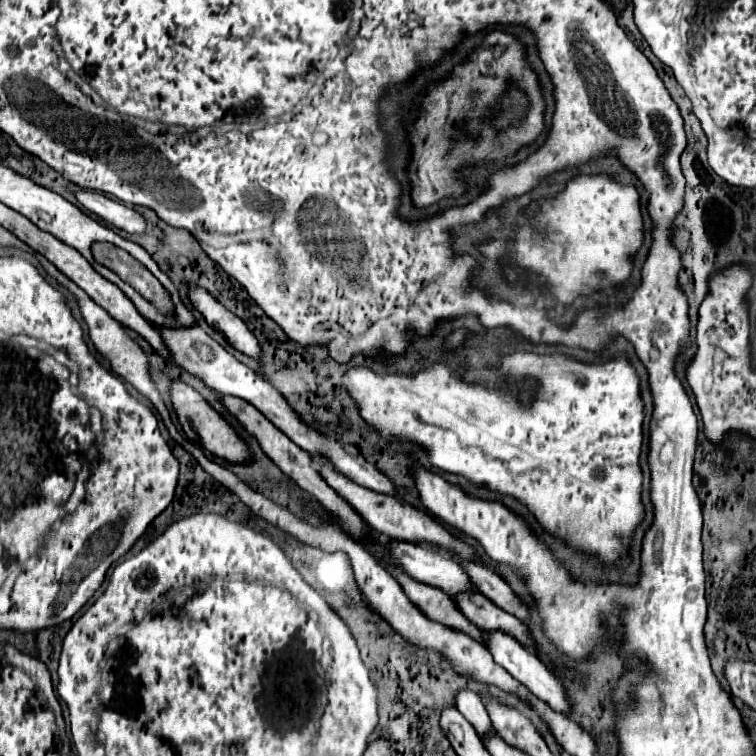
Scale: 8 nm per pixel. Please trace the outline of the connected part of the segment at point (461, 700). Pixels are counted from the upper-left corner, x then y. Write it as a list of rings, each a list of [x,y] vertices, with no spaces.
[[[458,689],[456,691],[456,709],[478,729],[478,735],[492,725],[488,721],[488,713],[484,713],[484,705],[480,697],[470,689]]]

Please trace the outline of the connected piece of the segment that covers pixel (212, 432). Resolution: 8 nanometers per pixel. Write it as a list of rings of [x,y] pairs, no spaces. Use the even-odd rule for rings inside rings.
[[[176,381],[176,383],[172,385],[172,405],[174,405],[176,413],[178,413],[178,419],[180,419],[182,427],[196,429],[196,435],[198,435],[196,441],[198,441],[204,449],[208,449],[208,451],[216,453],[218,457],[224,457],[224,459],[228,459],[228,461],[232,461],[232,463],[244,463],[244,461],[248,459],[248,447],[246,447],[246,443],[236,435],[236,431],[230,427],[230,423],[228,423],[226,419],[222,419],[222,417],[208,405],[208,401],[206,401],[200,393],[196,393],[192,387]]]

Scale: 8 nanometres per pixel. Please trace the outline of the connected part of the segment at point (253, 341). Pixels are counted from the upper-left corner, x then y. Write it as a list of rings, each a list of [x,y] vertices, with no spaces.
[[[190,287],[190,301],[206,317],[206,321],[226,337],[226,341],[234,349],[256,361],[262,359],[262,347],[258,339],[250,333],[250,329],[244,325],[244,321],[230,313],[224,305],[220,305],[206,289]]]

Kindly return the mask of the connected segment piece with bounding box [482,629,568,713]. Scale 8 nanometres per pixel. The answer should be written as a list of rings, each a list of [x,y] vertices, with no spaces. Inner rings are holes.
[[[496,629],[496,631],[482,631],[484,633],[484,641],[486,641],[486,649],[492,653],[492,659],[504,667],[516,681],[520,681],[524,687],[528,687],[538,699],[542,699],[544,703],[548,703],[554,711],[564,713],[564,709],[568,709],[568,697],[564,695],[564,689],[560,685],[560,681],[546,669],[546,665],[528,649],[522,647],[520,641],[516,641],[512,635]]]

